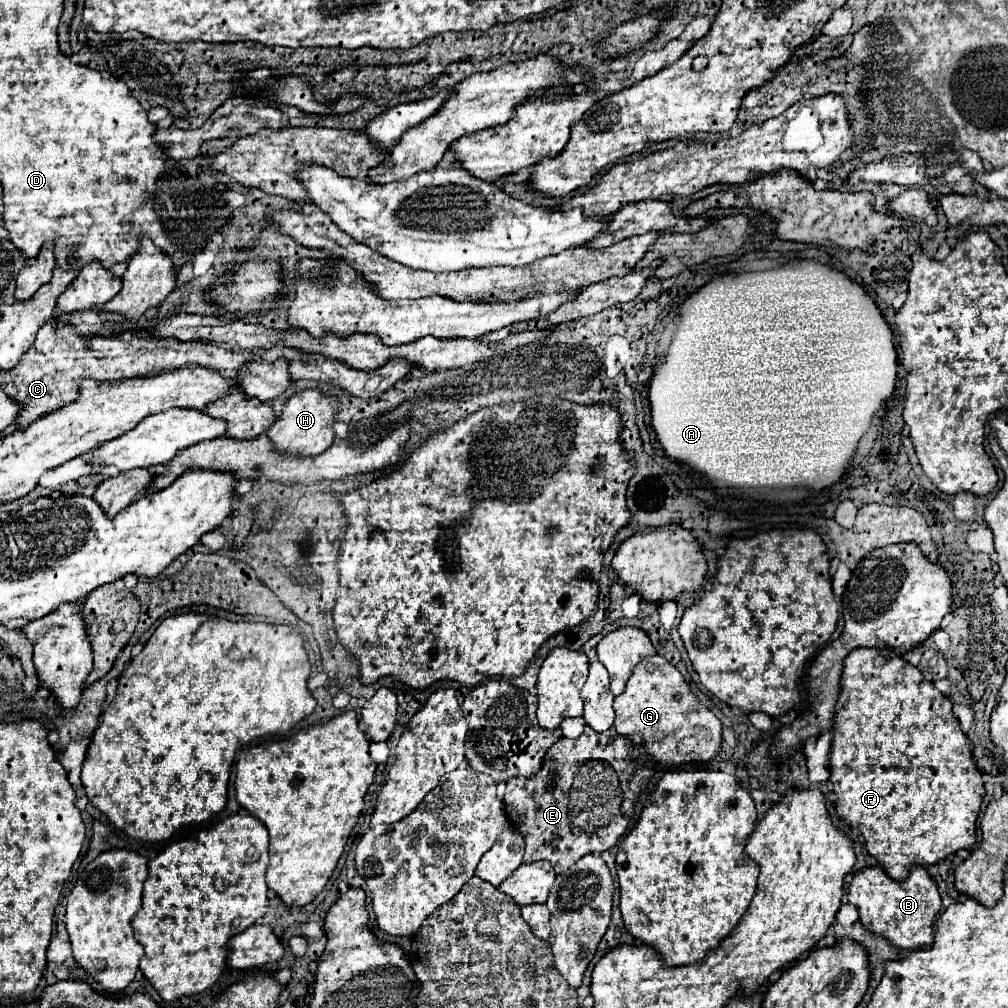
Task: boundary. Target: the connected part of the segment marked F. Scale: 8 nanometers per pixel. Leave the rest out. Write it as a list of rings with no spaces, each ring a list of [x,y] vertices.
[[[856,648],[844,660],[844,670],[840,678],[840,694],[836,700],[836,714],[834,714],[834,730],[832,730],[832,748],[830,748],[830,782],[832,792],[836,794],[836,812],[838,816],[852,828],[858,828],[864,836],[866,850],[870,856],[878,860],[884,872],[892,880],[906,880],[908,872],[914,866],[930,866],[938,860],[944,860],[948,854],[954,854],[960,848],[972,850],[976,846],[976,820],[980,814],[982,798],[984,798],[984,782],[982,774],[972,760],[970,740],[960,730],[958,720],[952,714],[952,702],[946,698],[924,674],[906,662],[902,656],[896,656],[892,650],[878,650],[878,648]]]

